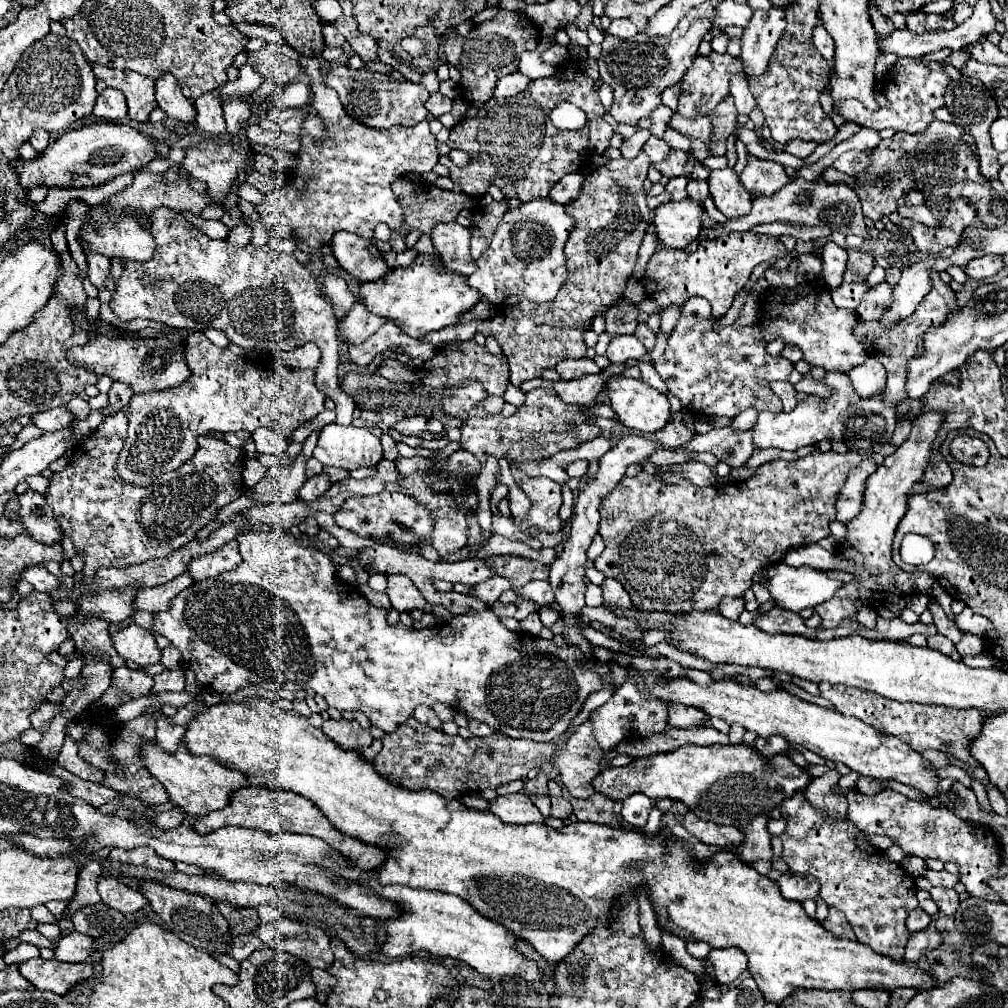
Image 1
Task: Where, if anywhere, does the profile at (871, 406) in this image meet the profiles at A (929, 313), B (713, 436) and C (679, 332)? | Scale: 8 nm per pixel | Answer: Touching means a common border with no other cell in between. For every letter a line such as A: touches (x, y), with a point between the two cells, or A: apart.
A: touches (886, 399)
B: touches (752, 439)
C: touches (771, 411)

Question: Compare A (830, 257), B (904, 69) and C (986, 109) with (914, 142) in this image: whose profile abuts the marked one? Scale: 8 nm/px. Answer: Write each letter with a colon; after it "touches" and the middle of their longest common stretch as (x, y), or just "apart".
A: apart
B: touches (915, 133)
C: touches (983, 176)

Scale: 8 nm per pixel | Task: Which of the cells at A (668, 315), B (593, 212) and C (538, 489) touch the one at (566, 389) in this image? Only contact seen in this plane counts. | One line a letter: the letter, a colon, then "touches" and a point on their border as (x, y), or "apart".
A: apart
B: touches (528, 379)
C: apart

